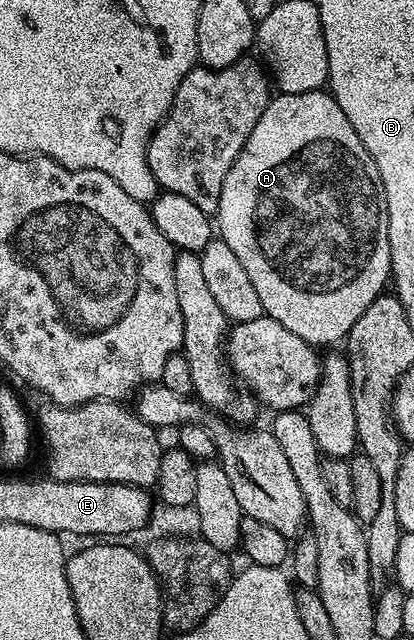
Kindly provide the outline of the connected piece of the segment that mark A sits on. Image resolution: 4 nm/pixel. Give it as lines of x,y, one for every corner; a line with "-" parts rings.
308,91
307,93
279,92
277,95
271,96
264,115
260,115
256,127
252,127
252,135
248,135
248,143
244,143
236,163
232,163
232,171
228,171
228,179
224,179
224,191
220,191
220,203
216,214
216,233
224,243
228,243
228,247
232,247
232,251
236,254
236,259
240,259
240,263
244,266
244,271
248,271
248,279
252,279
252,287
256,287
256,295
260,295
263,314
276,319
276,323
280,323
280,327
288,327
288,331
292,331
292,335
300,335
300,339
304,339
315,347
323,347
322,345
332,345
328,347
337,346
334,344
337,341
339,344
346,338
348,331
352,331
352,323
356,323
356,319
360,319
360,315
364,315
364,311
368,311
368,307
372,307
372,303
377,297
383,296
385,289
382,288
385,285
387,288
388,282
392,277
390,272
390,240
388,239
388,203
386,202
384,183
380,179
380,171
376,167
372,155
368,155
364,143
360,143
360,135
356,135
356,130
352,128
352,123
348,123
348,115
344,115
344,111
340,111
340,103
336,103
336,99
329,91

